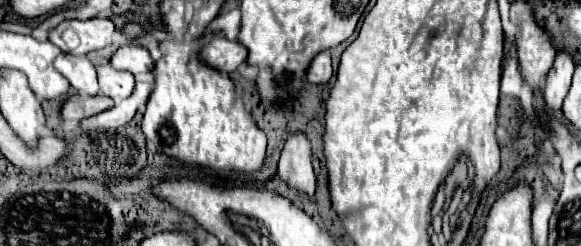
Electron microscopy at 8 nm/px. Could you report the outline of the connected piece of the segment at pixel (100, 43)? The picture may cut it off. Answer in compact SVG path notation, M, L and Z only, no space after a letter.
M95 17L87 21L63 21L49 41L55 43L62 52L72 55L86 55L93 49L103 49L111 43L115 25L111 19Z

